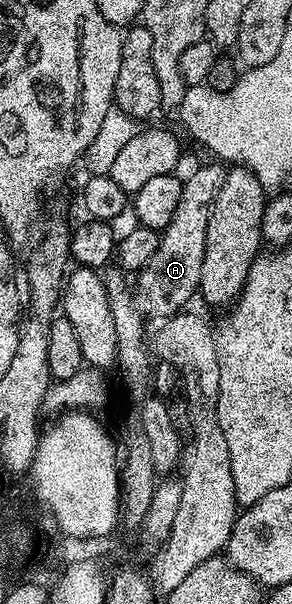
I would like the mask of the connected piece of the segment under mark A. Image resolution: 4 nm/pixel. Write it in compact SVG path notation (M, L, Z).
M211 162L200 167L189 177L186 176L182 188L182 198L178 202L178 210L174 210L174 218L162 230L158 250L154 250L154 258L150 258L147 268L138 274L140 292L138 296L146 305L149 317L167 318L187 309L192 295L197 295L202 278L202 262L206 254L206 226L210 222L210 210L214 206L214 198L221 186L224 170L221 165Z

